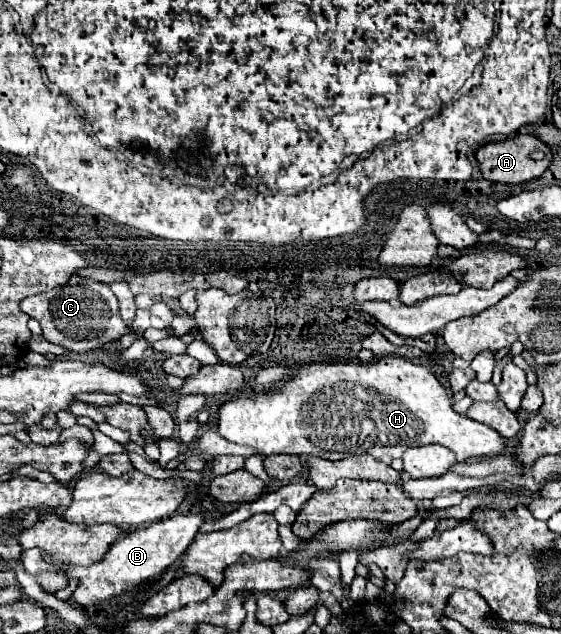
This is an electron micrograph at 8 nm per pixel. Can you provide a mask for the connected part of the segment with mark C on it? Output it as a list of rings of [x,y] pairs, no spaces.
[[[72,277],[66,285],[38,293],[32,297],[26,297],[26,301],[20,303],[20,309],[28,315],[40,321],[42,335],[56,345],[62,345],[68,351],[84,353],[90,349],[98,349],[108,341],[120,339],[124,333],[130,331],[128,325],[122,323],[118,313],[118,299],[110,291],[108,285],[86,281],[82,277]]]

